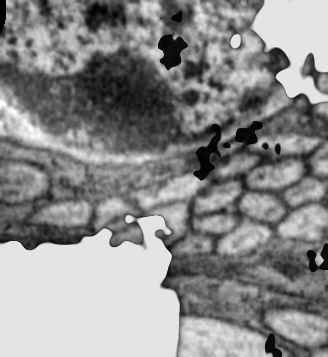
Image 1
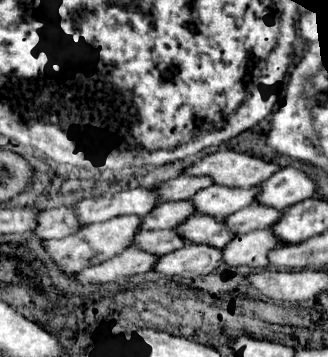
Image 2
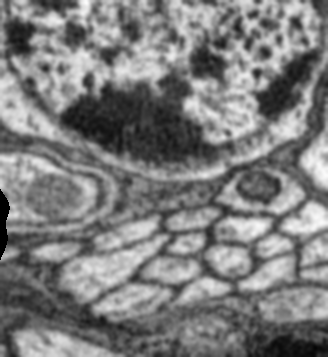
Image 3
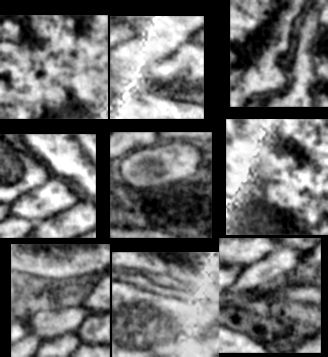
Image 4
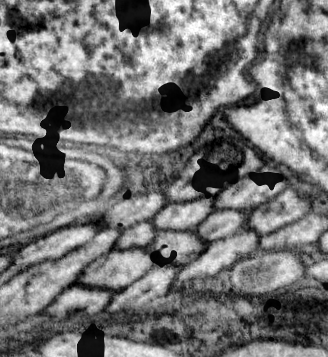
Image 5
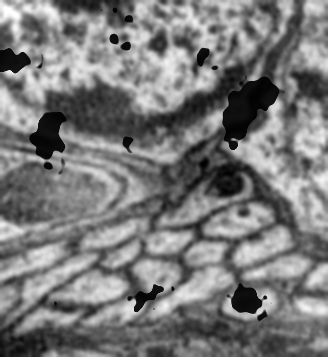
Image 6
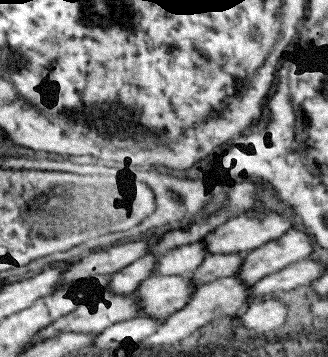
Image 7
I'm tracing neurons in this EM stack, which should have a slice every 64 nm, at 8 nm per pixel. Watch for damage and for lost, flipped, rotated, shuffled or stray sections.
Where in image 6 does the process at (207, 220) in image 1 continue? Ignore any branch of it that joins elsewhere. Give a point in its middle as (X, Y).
(95, 288)

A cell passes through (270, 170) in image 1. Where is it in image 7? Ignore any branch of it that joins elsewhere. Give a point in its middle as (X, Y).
(185, 260)

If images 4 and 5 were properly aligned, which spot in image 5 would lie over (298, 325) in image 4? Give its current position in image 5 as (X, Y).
(196, 332)

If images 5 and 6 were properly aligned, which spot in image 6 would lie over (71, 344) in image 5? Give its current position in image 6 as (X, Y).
(58, 352)

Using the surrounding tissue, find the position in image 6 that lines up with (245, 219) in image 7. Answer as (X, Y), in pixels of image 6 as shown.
(223, 213)

